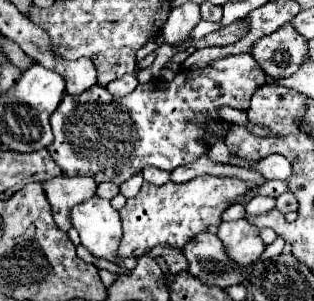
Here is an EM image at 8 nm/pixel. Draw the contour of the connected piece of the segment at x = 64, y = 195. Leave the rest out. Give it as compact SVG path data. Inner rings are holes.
M62 175L62 177L42 183L42 189L52 207L56 225L62 231L68 231L72 227L72 223L68 219L68 209L90 199L96 193L96 181L94 181L94 177L82 177L82 175L64 177Z

